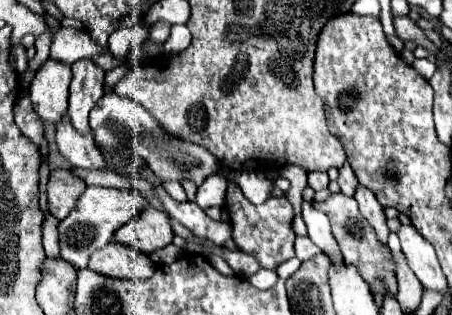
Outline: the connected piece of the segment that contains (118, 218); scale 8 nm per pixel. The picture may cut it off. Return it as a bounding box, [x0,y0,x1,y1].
[59,186,147,268]

